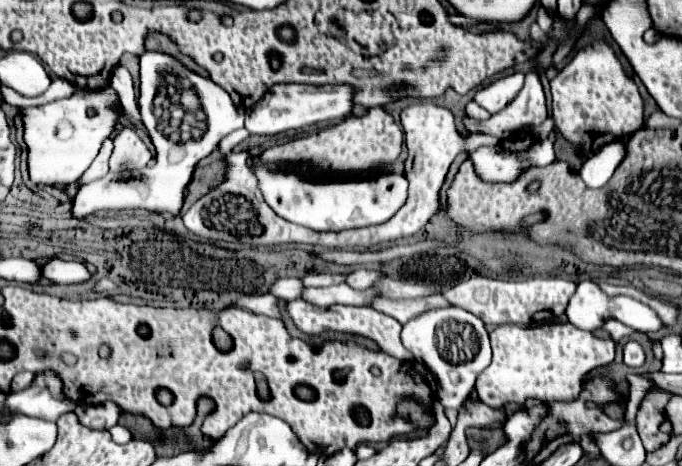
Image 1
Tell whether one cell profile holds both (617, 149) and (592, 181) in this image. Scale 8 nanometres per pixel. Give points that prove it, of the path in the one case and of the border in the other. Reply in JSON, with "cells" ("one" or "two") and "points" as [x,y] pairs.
{"cells":"one","points":[[602,165]]}

